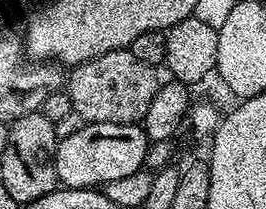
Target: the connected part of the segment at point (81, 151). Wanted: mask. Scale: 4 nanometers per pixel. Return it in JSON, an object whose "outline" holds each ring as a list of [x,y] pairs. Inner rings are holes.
{"outline":[[[87,123],[75,135],[60,138],[57,143],[57,180],[67,189],[92,189],[111,179],[124,179],[143,168],[150,139],[140,124]]]}

